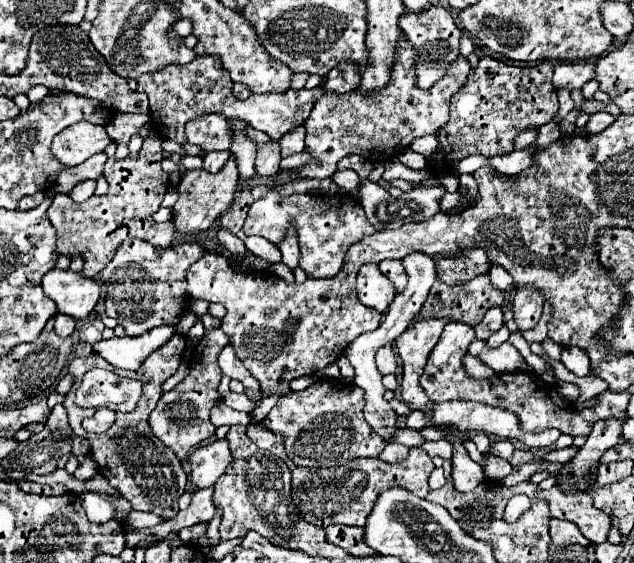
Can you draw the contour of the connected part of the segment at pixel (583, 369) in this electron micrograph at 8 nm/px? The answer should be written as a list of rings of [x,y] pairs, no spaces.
[[[564,348],[562,350],[562,364],[574,372],[576,376],[594,376],[594,372],[590,370],[590,360],[586,358],[586,354],[578,348]]]

